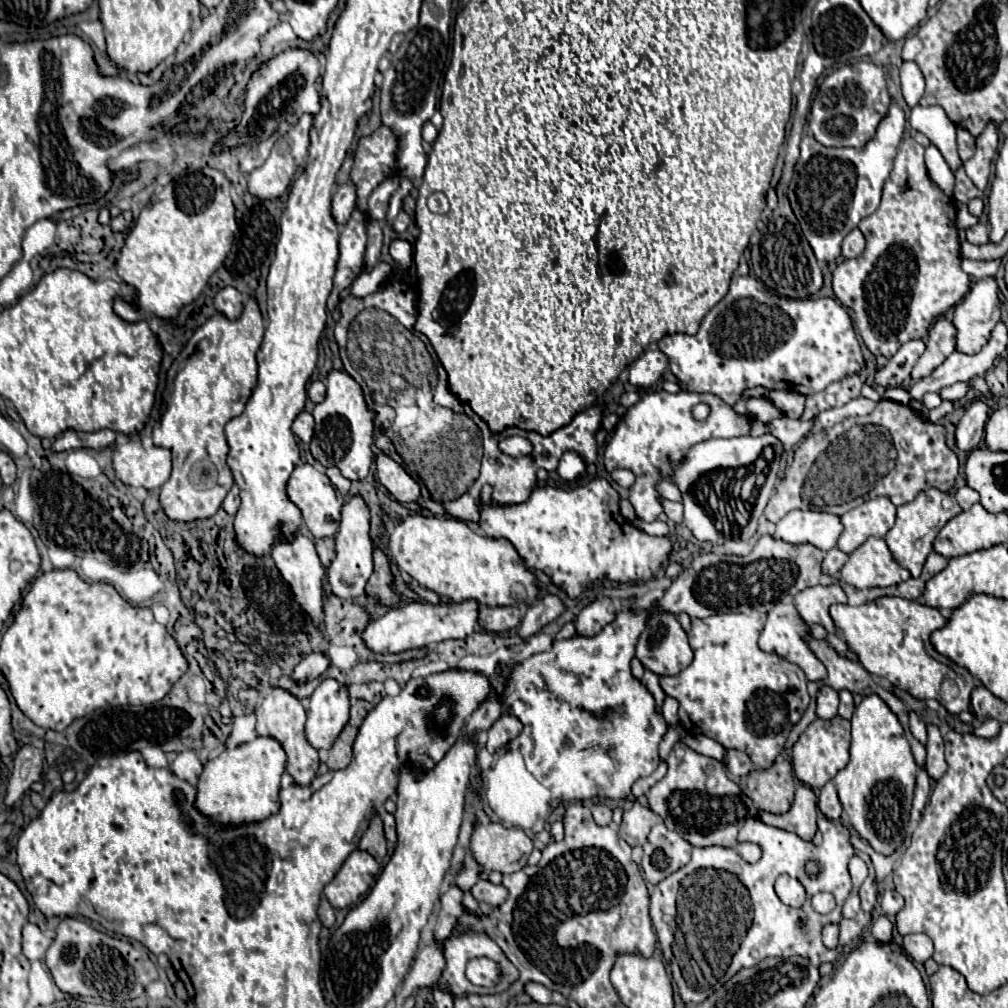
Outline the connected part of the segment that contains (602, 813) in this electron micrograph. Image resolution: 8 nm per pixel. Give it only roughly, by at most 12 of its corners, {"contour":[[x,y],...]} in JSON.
{"contour":[[592,804],[598,824],[612,822],[612,810],[606,804]]}

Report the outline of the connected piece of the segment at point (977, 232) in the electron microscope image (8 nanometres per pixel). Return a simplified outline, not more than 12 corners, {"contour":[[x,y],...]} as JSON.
{"contour":[[984,224],[966,230],[970,244],[990,242]]}

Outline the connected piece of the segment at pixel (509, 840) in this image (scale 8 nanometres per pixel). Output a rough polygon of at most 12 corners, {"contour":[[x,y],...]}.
{"contour":[[476,820],[468,850],[482,868],[524,868],[534,846],[520,828]]}

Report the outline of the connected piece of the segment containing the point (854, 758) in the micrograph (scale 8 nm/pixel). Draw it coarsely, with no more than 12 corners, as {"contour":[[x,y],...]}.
{"contour":[[878,694],[850,722],[834,778],[860,838],[906,836],[918,766]]}

